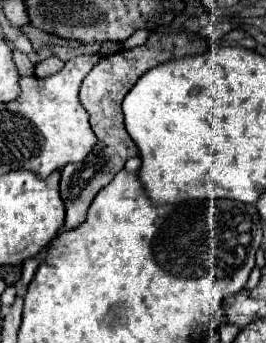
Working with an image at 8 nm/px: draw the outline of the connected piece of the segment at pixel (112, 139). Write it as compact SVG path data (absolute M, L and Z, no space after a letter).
M179 27L171 33L149 33L149 39L145 41L147 45L133 47L133 49L121 49L115 55L105 55L101 61L91 69L91 73L85 77L81 91L79 91L79 101L89 113L89 123L91 129L97 137L97 145L91 149L91 153L85 157L85 161L79 167L65 167L61 169L61 199L67 209L65 225L63 229L73 229L81 225L87 217L87 209L93 201L93 197L107 185L111 179L125 167L125 161L135 157L137 145L133 139L129 139L125 125L123 125L123 113L121 113L121 101L123 97L131 91L131 87L139 81L143 73L149 69L183 57L183 55L201 55L207 51L207 41L185 27Z

